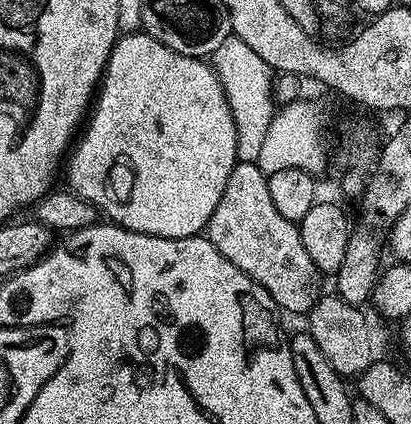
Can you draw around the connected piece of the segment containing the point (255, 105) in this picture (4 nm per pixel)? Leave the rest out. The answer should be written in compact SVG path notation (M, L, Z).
M230 35L211 54L210 63L224 88L229 111L236 125L237 158L239 162L257 162L271 122L276 113L273 87L276 76L271 67L244 40Z

